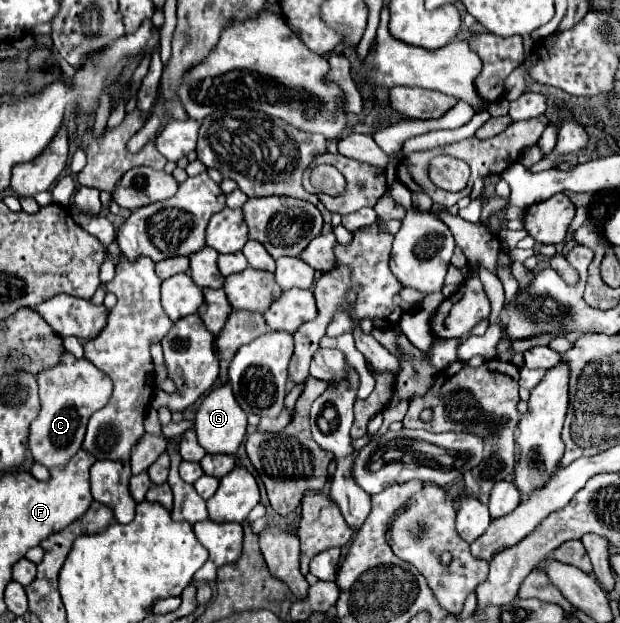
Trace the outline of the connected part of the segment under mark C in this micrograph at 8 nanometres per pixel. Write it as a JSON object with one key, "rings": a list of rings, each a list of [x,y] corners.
{"rings":[[[64,349],[58,365],[38,373],[38,387],[42,409],[30,425],[28,447],[32,457],[50,469],[52,465],[66,465],[66,461],[70,461],[82,447],[86,423],[94,411],[108,403],[112,395],[112,381],[88,359],[76,359]]]}

